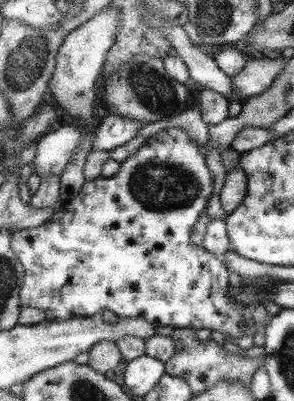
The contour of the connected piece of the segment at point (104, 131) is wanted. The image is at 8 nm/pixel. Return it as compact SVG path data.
M110 114L97 126L94 147L108 152L113 151L137 137L146 124L137 119Z

